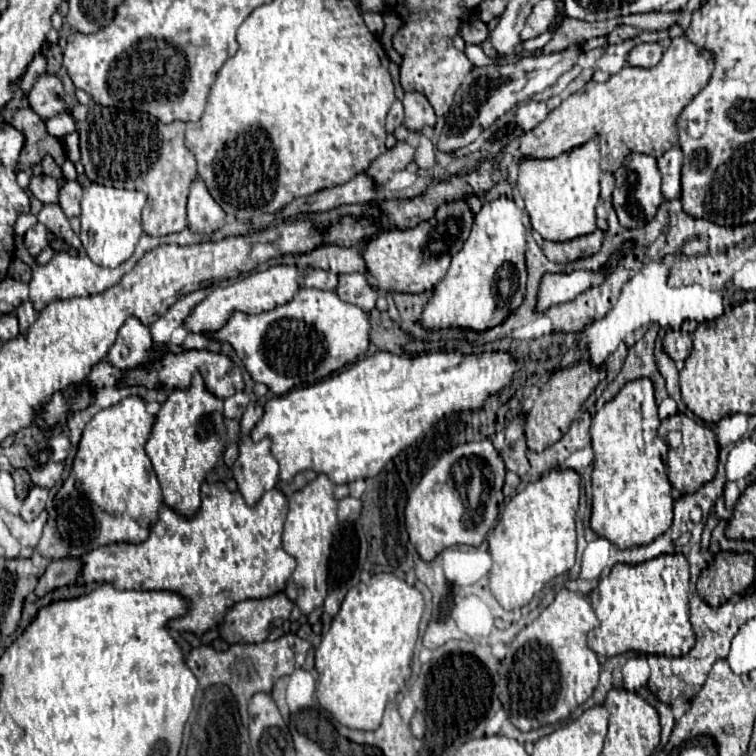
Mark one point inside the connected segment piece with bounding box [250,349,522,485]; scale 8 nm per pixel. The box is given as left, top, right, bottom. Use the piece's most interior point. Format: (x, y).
(350, 425)

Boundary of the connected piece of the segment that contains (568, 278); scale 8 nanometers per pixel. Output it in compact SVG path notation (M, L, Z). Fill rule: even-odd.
M624 241L620 245L620 249L610 257L610 261L598 271L576 269L576 271L570 271L570 273L544 273L542 279L540 279L540 287L538 287L536 311L546 311L554 305L572 301L582 291L600 285L606 279L606 275L610 275L618 267L618 261L624 255L628 255L634 247L636 247L634 241Z

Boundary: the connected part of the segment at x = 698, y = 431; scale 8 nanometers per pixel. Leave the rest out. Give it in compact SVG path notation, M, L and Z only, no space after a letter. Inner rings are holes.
M676 413L672 417L666 417L658 429L658 435L666 439L668 431L680 431L682 433L682 445L678 449L668 451L668 479L680 493L694 493L694 489L700 489L706 485L706 481L712 481L716 473L718 463L718 441L712 429L708 429L702 423L696 423L694 419L686 417L684 413Z

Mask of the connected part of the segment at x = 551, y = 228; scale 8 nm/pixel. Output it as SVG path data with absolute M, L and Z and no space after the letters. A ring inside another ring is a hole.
M599 137L560 153L552 159L524 157L518 171L518 191L524 199L532 227L542 239L570 241L596 231L596 203L600 197Z

